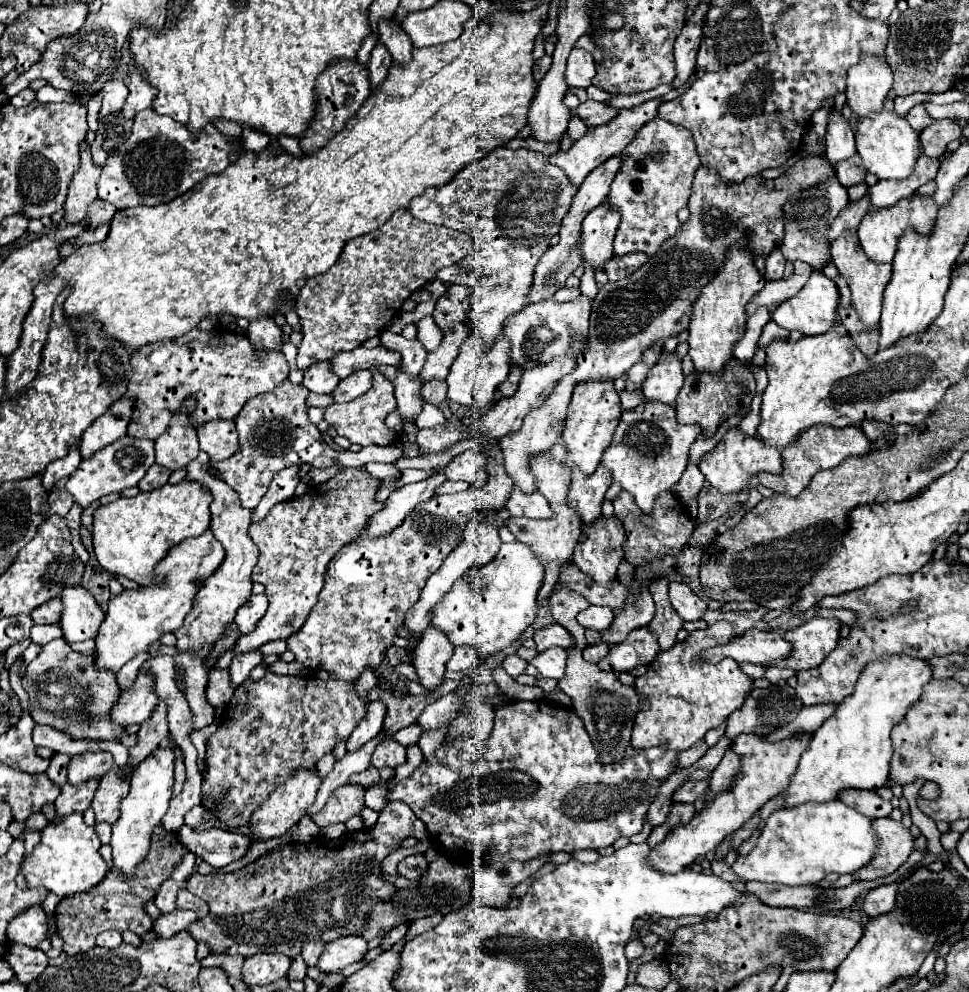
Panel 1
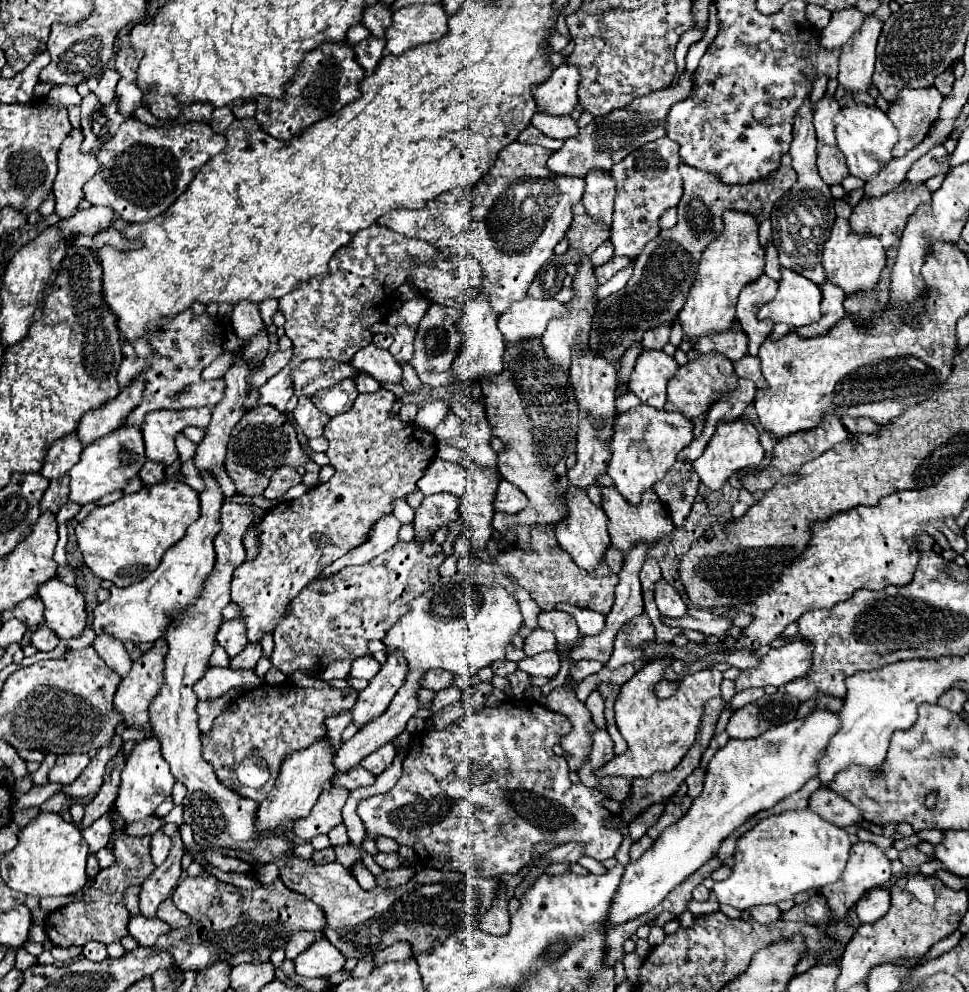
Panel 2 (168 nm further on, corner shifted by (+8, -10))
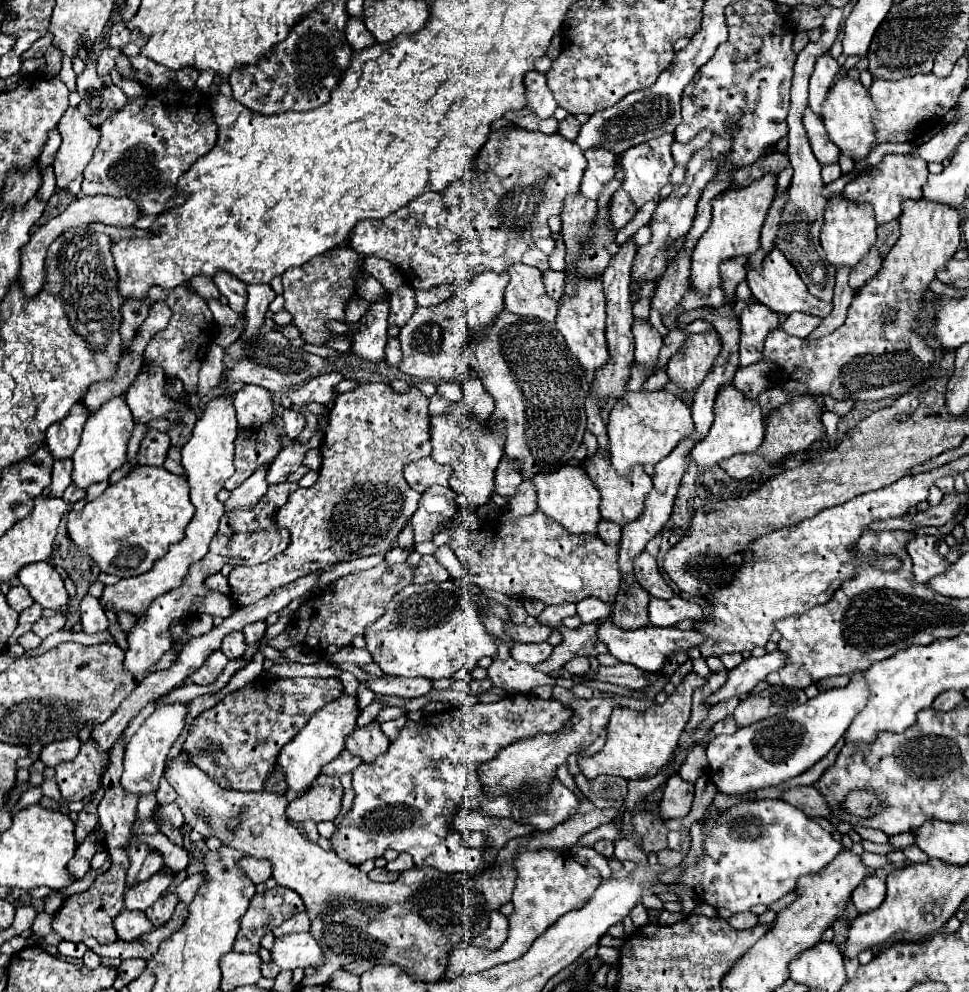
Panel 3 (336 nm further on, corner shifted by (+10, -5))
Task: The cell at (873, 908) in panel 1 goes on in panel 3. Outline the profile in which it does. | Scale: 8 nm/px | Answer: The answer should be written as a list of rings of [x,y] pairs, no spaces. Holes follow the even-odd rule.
[[[877,875],[865,877],[863,883],[859,883],[859,887],[853,891],[851,899],[853,899],[853,905],[857,907],[859,913],[867,913],[867,911],[877,909],[885,899],[885,881],[879,879]]]

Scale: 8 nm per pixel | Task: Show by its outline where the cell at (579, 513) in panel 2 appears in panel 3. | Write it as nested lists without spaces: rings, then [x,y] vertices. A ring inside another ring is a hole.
[[[565,465],[553,473],[539,473],[535,475],[533,483],[537,489],[537,497],[539,497],[539,509],[547,517],[561,523],[573,535],[581,535],[581,533],[595,535],[597,533],[597,525],[601,521],[601,515],[599,515],[601,495],[581,467]]]

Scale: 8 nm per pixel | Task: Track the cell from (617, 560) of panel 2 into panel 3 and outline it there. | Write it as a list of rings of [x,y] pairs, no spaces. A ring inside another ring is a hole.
[[[605,519],[599,521],[599,537],[607,545],[619,545],[621,543],[621,527],[615,527],[615,523],[607,523]]]

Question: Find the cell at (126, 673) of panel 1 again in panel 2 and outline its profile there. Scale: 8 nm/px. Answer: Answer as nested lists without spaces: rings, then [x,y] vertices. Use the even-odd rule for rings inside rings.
[[[97,636],[95,642],[93,642],[93,648],[105,660],[105,664],[111,670],[115,670],[119,676],[129,674],[131,658],[129,658],[125,646],[119,640],[109,640],[109,636]]]

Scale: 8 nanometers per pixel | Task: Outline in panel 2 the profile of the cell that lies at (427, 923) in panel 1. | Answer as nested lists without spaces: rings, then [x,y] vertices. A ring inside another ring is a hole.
[[[395,944],[395,946],[389,946],[381,952],[377,952],[373,956],[373,964],[375,966],[381,966],[385,962],[393,962],[393,960],[407,960],[411,956],[411,948],[407,944]]]

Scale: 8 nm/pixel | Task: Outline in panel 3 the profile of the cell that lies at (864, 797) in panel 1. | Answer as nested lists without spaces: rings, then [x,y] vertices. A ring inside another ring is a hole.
[[[793,787],[783,793],[783,801],[799,807],[809,817],[829,817],[831,809],[823,799],[821,791],[815,787]]]

